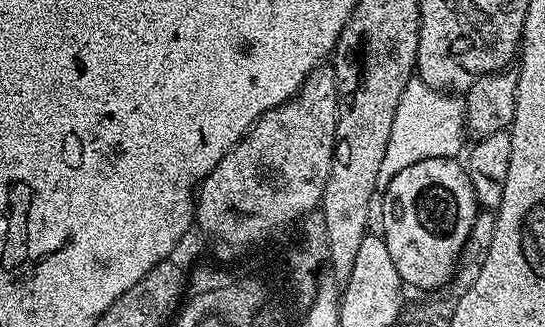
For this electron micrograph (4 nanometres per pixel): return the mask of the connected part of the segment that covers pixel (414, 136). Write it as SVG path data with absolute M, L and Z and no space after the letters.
M412 79L400 95L400 107L396 107L396 119L392 119L392 135L388 135L388 148L380 163L379 186L385 187L404 167L437 157L457 158L463 152L462 137L466 132L466 107L453 92L433 89L420 79Z

